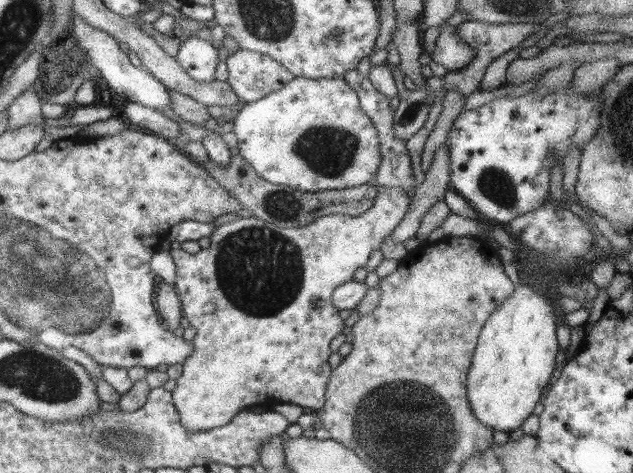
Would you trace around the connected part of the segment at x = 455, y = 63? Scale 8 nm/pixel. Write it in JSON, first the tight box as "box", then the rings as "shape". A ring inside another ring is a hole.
{"box":[430,20,474,71],"shape":[[[446,20],[436,29],[439,34],[430,58],[447,71],[459,70],[471,60],[474,49],[458,38],[454,29],[456,26],[447,25],[445,22]]]}

